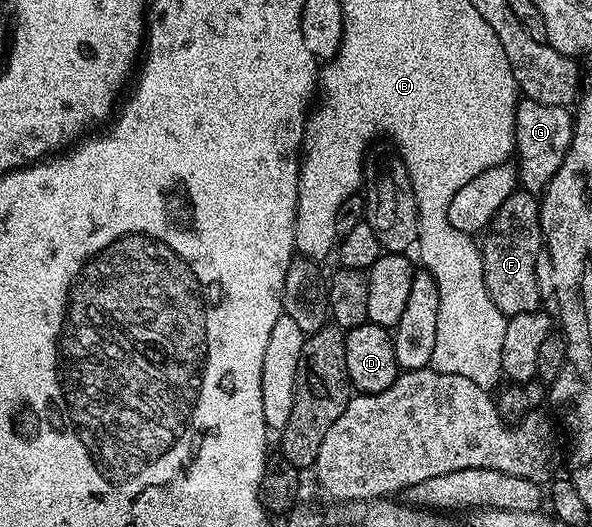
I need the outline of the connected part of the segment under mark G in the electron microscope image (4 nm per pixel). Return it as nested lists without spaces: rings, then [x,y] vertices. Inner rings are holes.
[[[519,99],[518,109],[514,112],[514,146],[518,183],[525,191],[535,194],[545,192],[548,182],[552,182],[556,170],[560,170],[568,154],[573,133],[574,122],[570,108],[544,106],[535,100]]]

